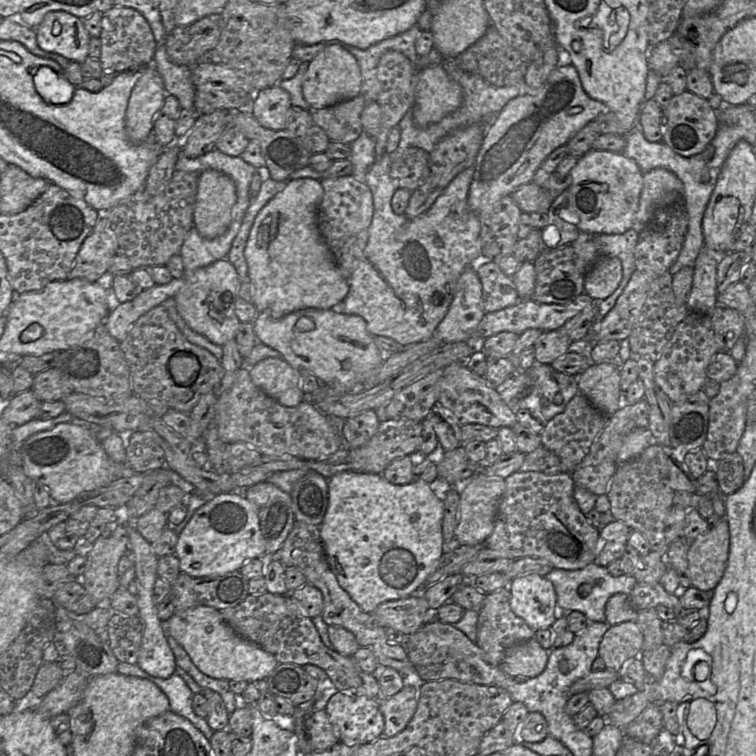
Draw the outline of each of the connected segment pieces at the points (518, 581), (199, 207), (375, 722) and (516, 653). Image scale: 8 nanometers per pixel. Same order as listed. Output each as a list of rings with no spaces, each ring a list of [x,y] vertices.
[[[528,574],[511,580],[511,610],[534,631],[551,627],[555,622],[556,592],[544,576]]]
[[[206,170],[199,175],[196,201],[193,213],[194,227],[207,239],[222,235],[232,220],[232,208],[237,201],[236,187],[226,174],[216,170]]]
[[[336,692],[325,711],[342,743],[366,744],[383,735],[384,717],[379,704],[365,696]]]
[[[531,638],[507,648],[500,667],[512,678],[534,678],[545,670],[548,656],[549,651]]]

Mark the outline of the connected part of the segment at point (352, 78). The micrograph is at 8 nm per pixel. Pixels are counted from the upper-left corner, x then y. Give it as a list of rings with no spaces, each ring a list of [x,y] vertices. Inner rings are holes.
[[[342,44],[326,46],[309,64],[302,80],[303,97],[311,109],[322,109],[360,94],[362,76],[355,57]]]

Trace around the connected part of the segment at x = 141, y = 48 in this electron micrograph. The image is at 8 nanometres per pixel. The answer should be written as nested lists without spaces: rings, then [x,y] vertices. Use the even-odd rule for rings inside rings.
[[[113,6],[104,12],[101,18],[99,39],[101,41],[99,61],[103,72],[119,74],[153,66],[152,62],[157,44],[147,21],[135,9]]]

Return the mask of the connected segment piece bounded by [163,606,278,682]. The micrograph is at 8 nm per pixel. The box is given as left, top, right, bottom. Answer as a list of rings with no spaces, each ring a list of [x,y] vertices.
[[[197,606],[175,612],[163,625],[166,635],[172,636],[199,670],[209,677],[255,682],[266,679],[278,664],[271,653],[237,634],[223,619],[220,611],[213,607]]]

